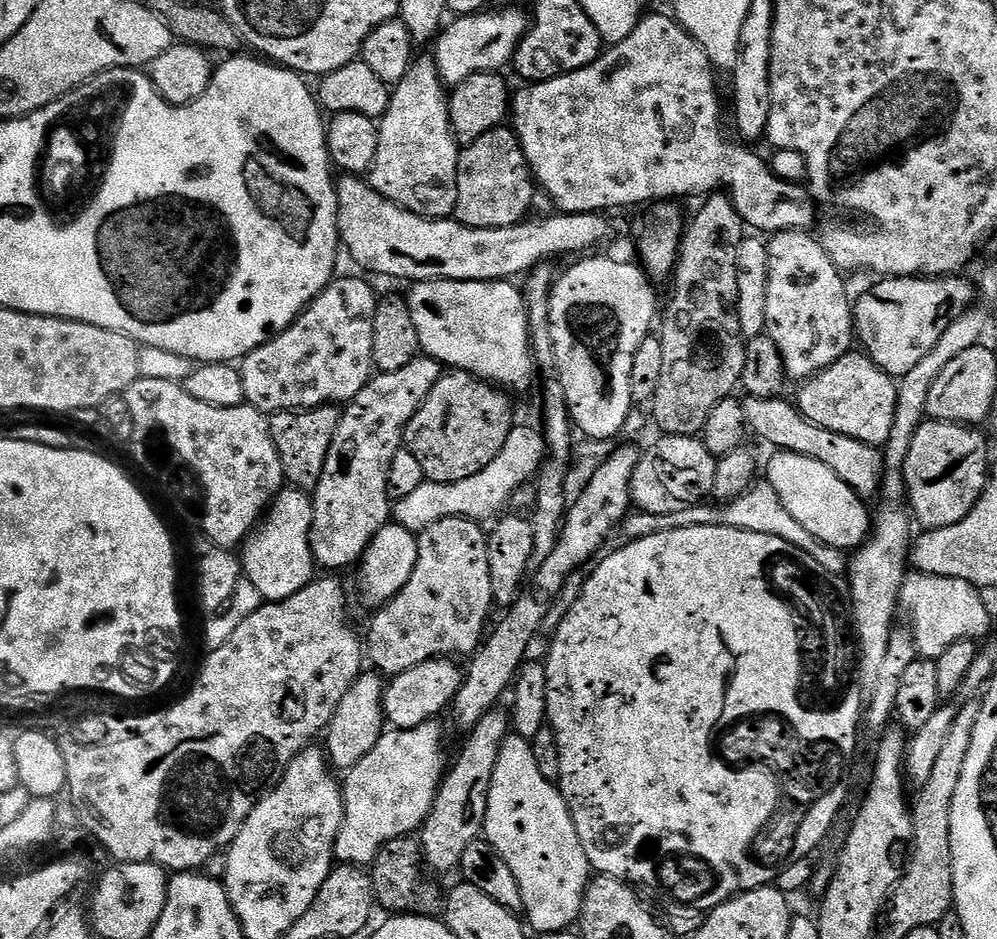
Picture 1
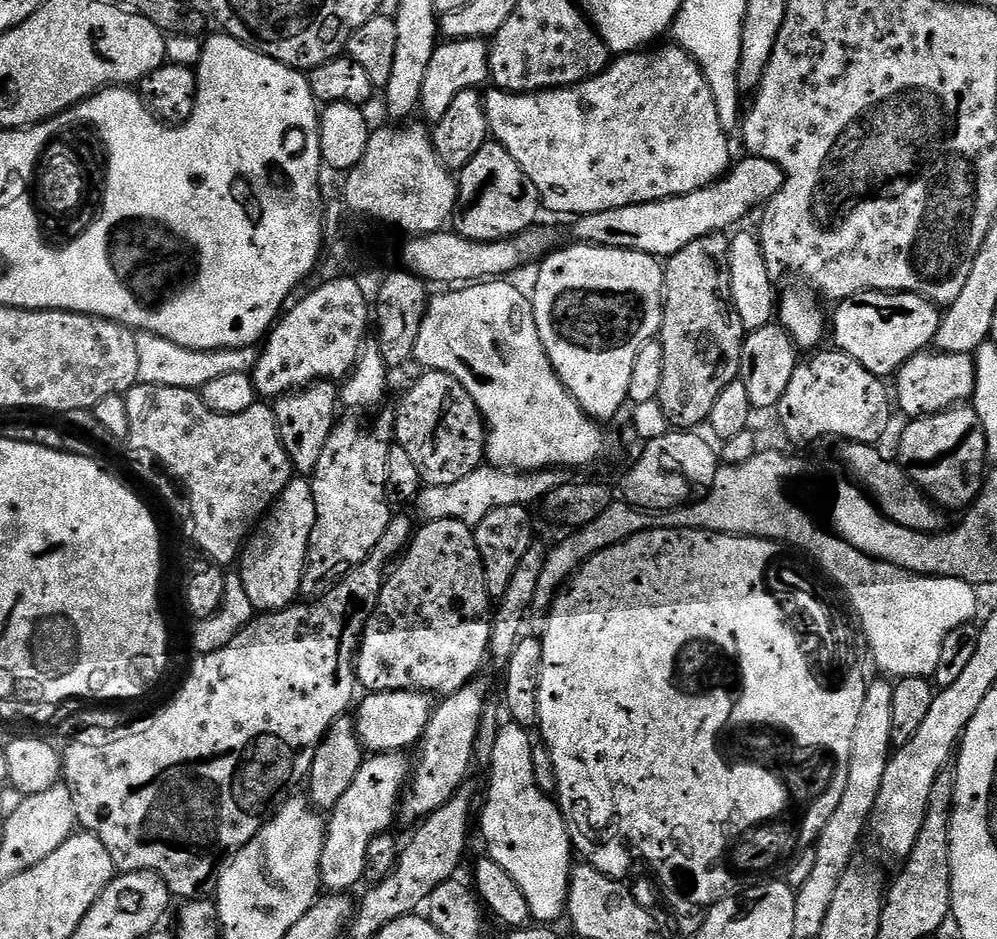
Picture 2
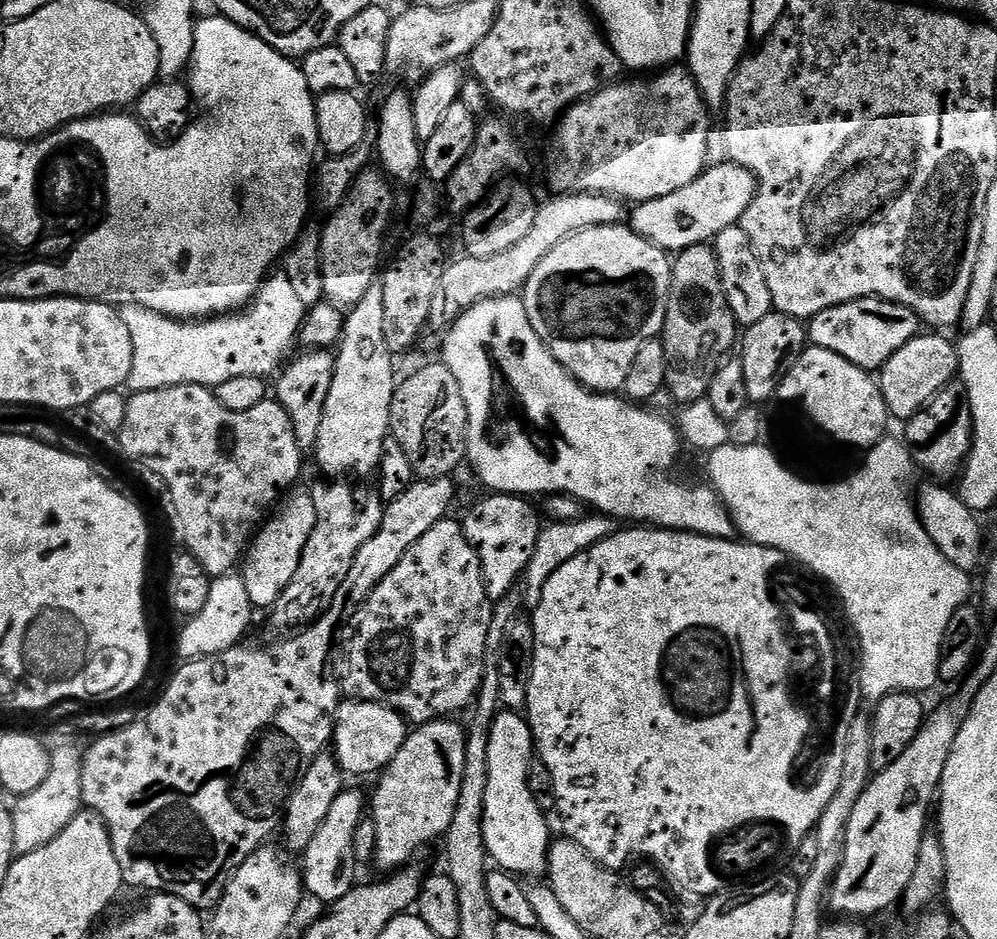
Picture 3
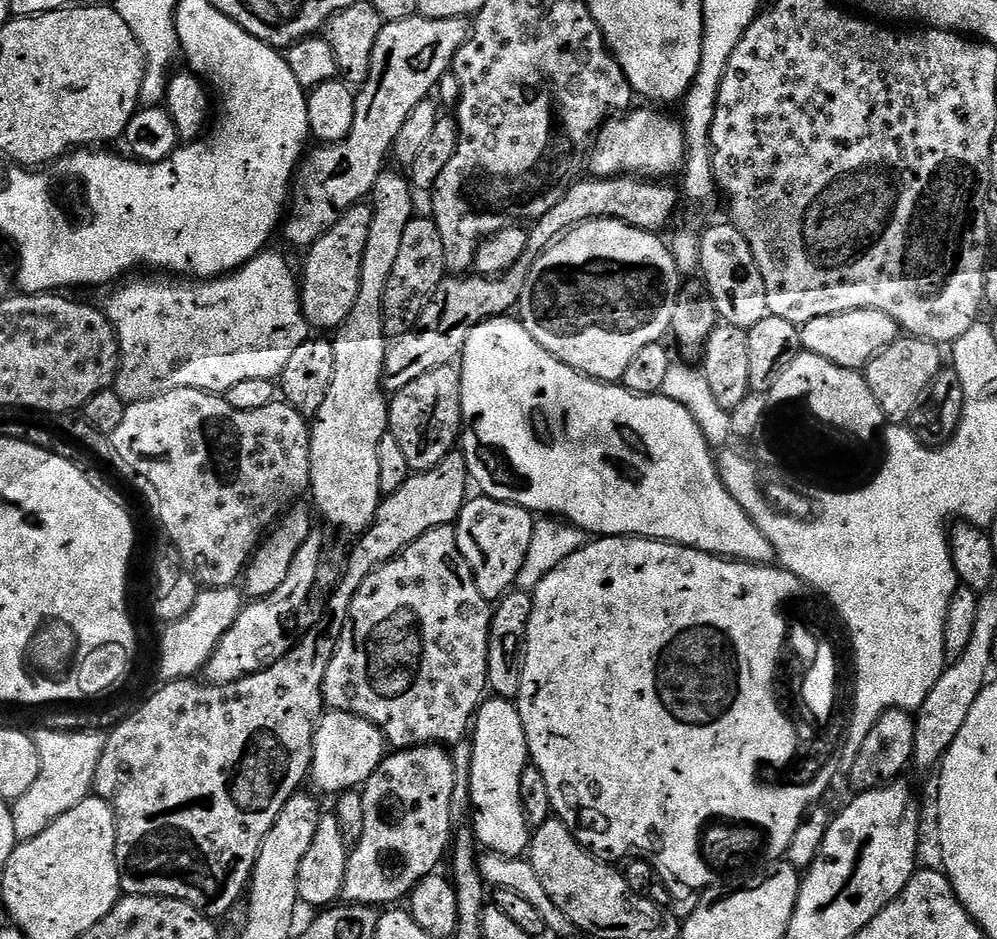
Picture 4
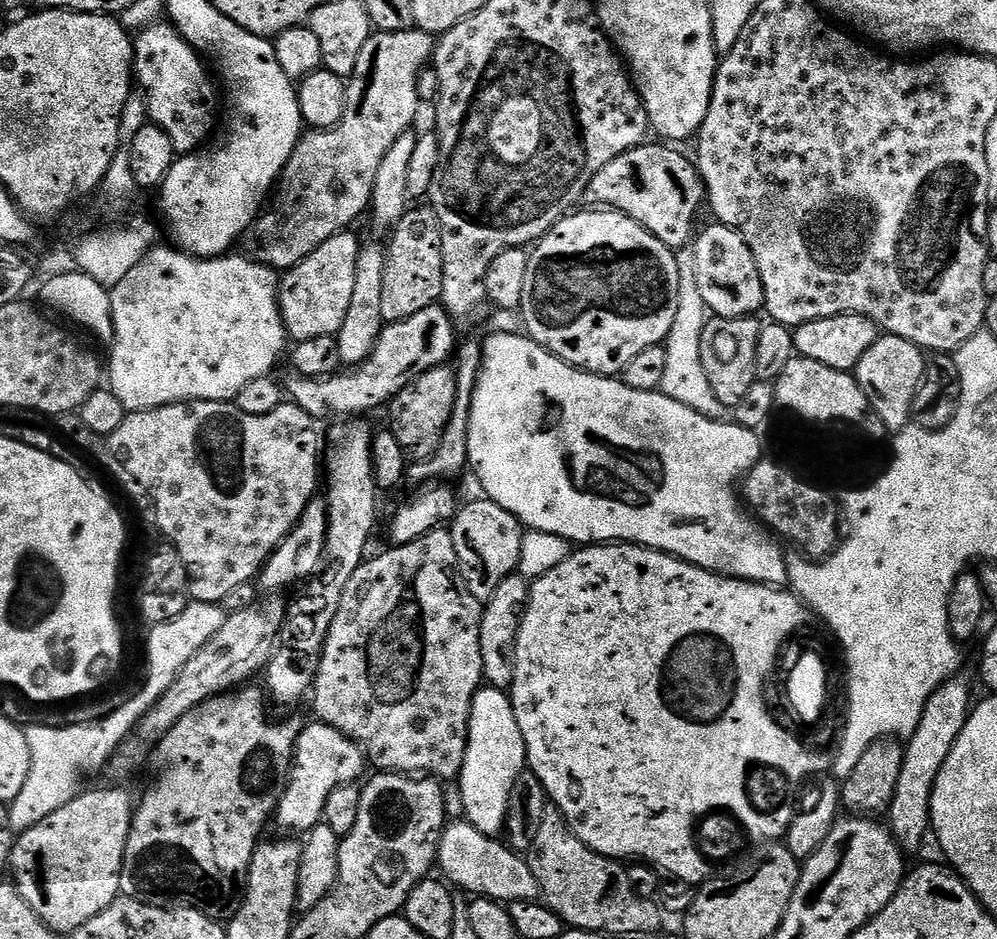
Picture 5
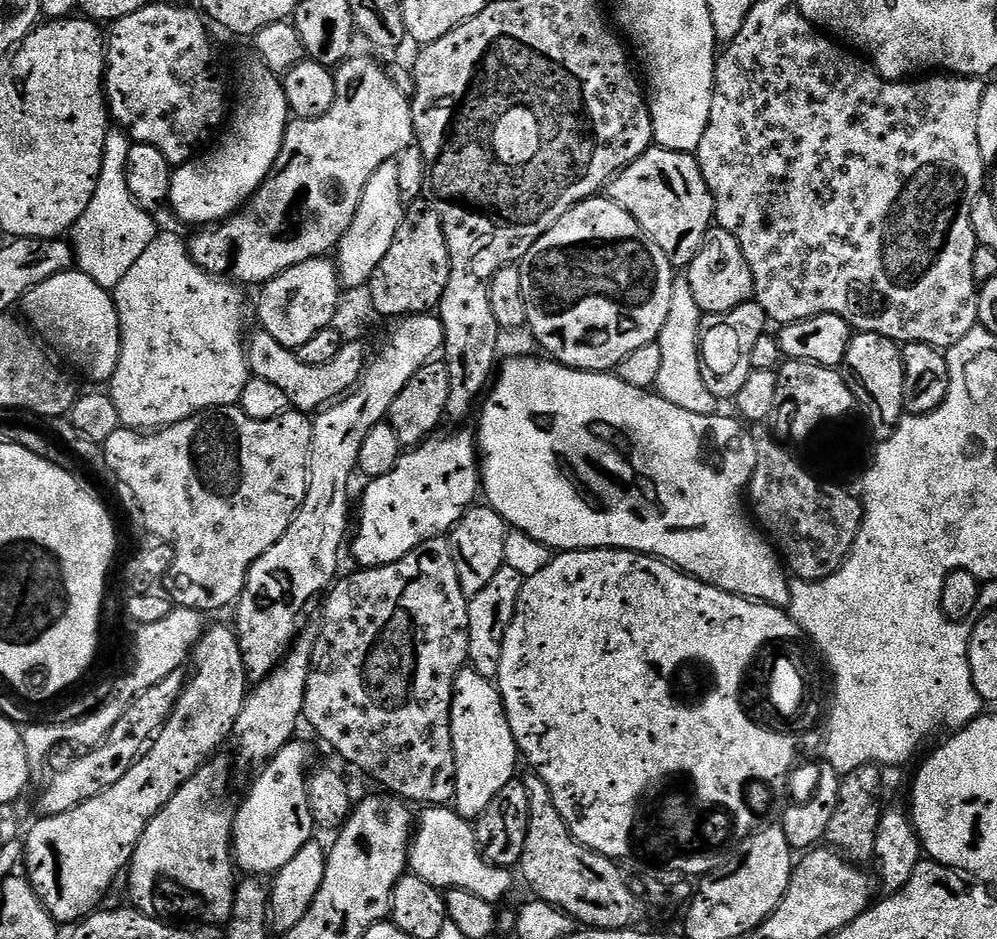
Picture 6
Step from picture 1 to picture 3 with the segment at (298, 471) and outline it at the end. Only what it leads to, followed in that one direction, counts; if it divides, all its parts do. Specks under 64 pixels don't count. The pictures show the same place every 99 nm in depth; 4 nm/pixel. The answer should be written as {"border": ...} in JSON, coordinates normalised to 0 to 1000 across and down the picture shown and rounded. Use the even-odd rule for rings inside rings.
{"border":[[[315,371],[302,376],[302,379],[294,378],[276,401],[278,405],[277,409],[275,405],[275,425],[287,437],[291,454],[295,454],[295,466],[299,466],[302,482],[309,483],[316,478],[319,471],[319,457],[323,454],[323,437],[327,437],[331,407],[335,407],[337,381],[327,371]]]}

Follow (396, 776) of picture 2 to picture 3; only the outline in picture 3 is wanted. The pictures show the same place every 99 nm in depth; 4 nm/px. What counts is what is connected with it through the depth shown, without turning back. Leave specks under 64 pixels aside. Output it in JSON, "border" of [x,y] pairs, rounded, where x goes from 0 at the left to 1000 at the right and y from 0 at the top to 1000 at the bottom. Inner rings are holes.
{"border":[[[346,841],[335,850],[335,858],[327,867],[323,880],[319,880],[319,888],[311,892],[311,901],[303,908],[303,936],[306,951],[310,955],[322,958],[325,965],[339,961],[339,956],[347,956],[347,952],[355,945],[353,937],[353,902],[355,901],[355,884],[367,869],[367,848],[361,843]]]}

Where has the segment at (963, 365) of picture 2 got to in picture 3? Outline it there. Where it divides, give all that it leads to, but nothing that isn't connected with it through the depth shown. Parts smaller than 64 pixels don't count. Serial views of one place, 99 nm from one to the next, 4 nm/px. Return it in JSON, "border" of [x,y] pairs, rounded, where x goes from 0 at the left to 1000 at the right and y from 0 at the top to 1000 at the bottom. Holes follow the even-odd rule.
{"border":[[[919,357],[905,368],[905,373],[897,373],[897,377],[893,377],[893,381],[881,393],[885,424],[889,424],[892,444],[899,446],[900,443],[903,449],[914,447],[924,435],[929,435],[950,409],[960,404],[963,394],[960,367],[947,359],[950,357],[927,357]]]}

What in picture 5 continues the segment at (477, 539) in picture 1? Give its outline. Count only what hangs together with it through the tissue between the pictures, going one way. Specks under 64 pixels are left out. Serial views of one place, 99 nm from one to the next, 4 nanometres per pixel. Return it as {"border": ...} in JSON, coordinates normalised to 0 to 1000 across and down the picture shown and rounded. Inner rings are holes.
{"border":[[[439,561],[415,577],[398,579],[390,585],[390,588],[385,588],[382,592],[375,593],[374,596],[372,593],[368,599],[361,601],[359,607],[355,607],[355,612],[351,614],[351,620],[347,620],[343,641],[339,644],[339,654],[335,654],[335,662],[331,662],[325,692],[321,696],[317,727],[311,734],[313,758],[317,761],[314,764],[320,770],[331,773],[347,786],[354,788],[365,801],[366,810],[372,817],[374,814],[374,819],[402,824],[428,824],[442,833],[456,832],[465,815],[473,742],[486,727],[481,688],[481,663],[485,653],[483,641],[475,637],[471,628],[467,628],[465,617],[461,613],[461,600],[459,590],[455,586],[455,573],[448,561]]]}

